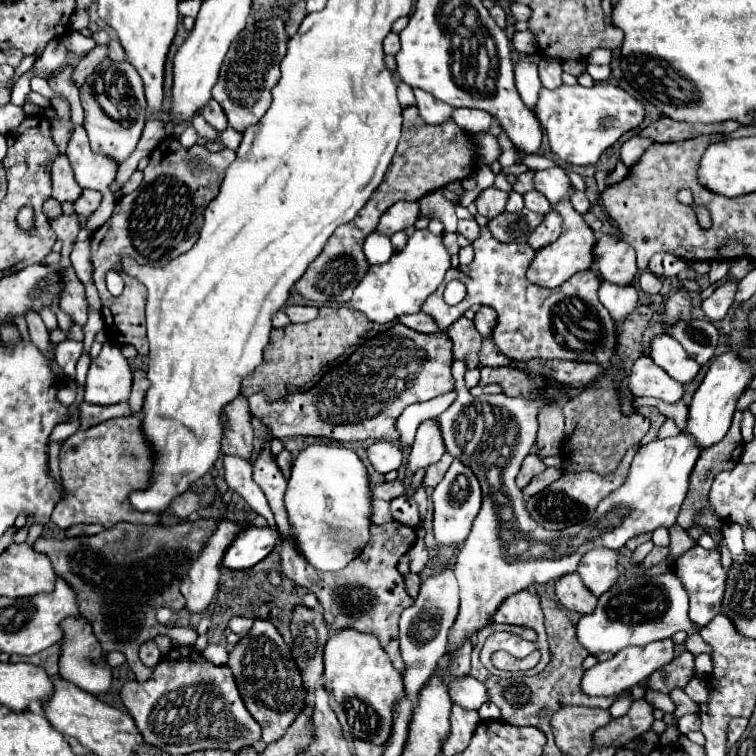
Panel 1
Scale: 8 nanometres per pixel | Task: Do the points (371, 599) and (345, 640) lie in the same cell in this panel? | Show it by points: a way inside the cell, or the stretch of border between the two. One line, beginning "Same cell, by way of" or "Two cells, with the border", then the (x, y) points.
Two cells, with the border (331, 633), (352, 629), (356, 632), (368, 633), (370, 636), (377, 637), (384, 652), (389, 656), (393, 667), (403, 674)

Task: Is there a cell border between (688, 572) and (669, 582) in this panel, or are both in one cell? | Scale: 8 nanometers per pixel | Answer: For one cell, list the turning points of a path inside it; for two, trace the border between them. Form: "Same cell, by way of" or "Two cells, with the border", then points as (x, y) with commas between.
Two cells, with the border (672, 570), (678, 574), (679, 579), (681, 579), (687, 590), (688, 602), (690, 603), (688, 616), (694, 623), (696, 631)

